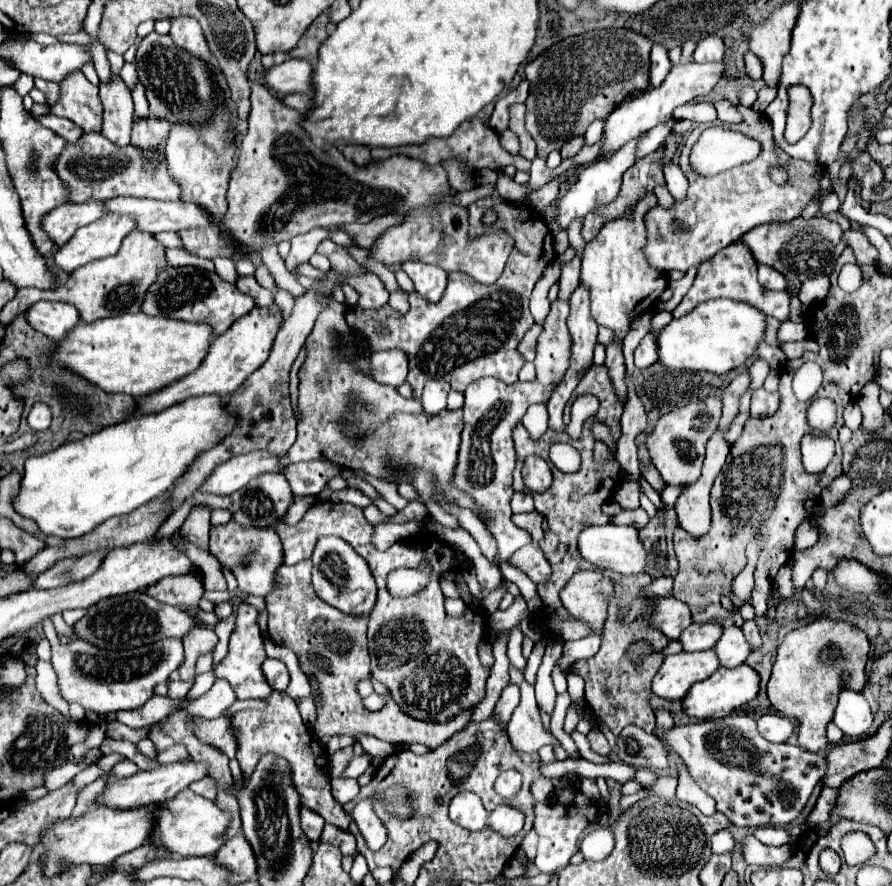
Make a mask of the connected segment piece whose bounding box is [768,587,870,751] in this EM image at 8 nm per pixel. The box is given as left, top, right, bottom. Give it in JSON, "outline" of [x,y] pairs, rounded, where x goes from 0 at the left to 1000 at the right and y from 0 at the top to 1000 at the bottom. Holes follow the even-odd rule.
{"outline":[[[901,663],[897,672],[904,685],[904,692],[910,701],[904,703],[899,710],[886,712],[874,726],[870,746],[865,753],[865,764],[861,769],[861,789],[870,802],[879,805],[881,809],[895,812],[892,827],[895,827],[897,843],[906,848],[919,848],[919,845],[926,845],[928,841],[926,818],[935,809],[939,784],[946,778],[962,780],[962,782],[969,778],[969,771],[971,771],[969,753],[973,746],[975,726],[971,721],[971,714],[953,705],[951,701],[926,696],[922,692],[919,676],[913,672],[910,665]],[[924,733],[942,733],[942,742],[935,748],[922,748],[919,737]]]}

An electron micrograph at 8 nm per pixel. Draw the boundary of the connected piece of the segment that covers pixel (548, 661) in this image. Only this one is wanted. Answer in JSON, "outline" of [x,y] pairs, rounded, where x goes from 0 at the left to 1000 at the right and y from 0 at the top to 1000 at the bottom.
{"outline":[[[630,728],[623,730],[612,730],[612,739],[608,744],[608,751],[603,755],[603,766],[601,766],[601,791],[605,802],[619,807],[621,802],[621,791],[623,791],[623,780],[617,766],[617,757],[619,757],[619,739],[628,737]]]}

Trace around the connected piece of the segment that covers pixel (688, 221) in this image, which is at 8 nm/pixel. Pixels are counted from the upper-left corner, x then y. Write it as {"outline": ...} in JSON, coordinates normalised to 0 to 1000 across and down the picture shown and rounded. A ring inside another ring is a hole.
{"outline":[[[827,120],[832,128],[831,139],[816,141],[823,148],[830,148],[843,157],[850,157],[854,164],[852,179],[830,186],[827,191],[818,191],[814,195],[805,198],[785,198],[774,186],[774,168],[776,161],[785,155],[785,150],[794,141],[783,141],[769,157],[762,175],[762,188],[769,195],[774,204],[771,225],[765,229],[756,229],[753,236],[733,234],[724,243],[724,256],[726,256],[726,274],[722,279],[722,288],[729,292],[729,297],[740,306],[762,304],[771,306],[774,301],[783,301],[785,297],[798,292],[807,281],[816,279],[818,274],[827,272],[836,261],[845,258],[854,252],[868,252],[868,249],[886,249],[897,243],[897,238],[904,234],[910,220],[919,213],[919,202],[926,195],[926,191],[917,184],[904,184],[897,179],[886,179],[881,186],[883,193],[883,207],[872,209],[863,202],[863,191],[872,188],[872,175],[868,170],[865,141],[861,132],[852,125],[845,125],[843,121]],[[731,252],[733,258],[738,258],[740,274],[731,272]]]}

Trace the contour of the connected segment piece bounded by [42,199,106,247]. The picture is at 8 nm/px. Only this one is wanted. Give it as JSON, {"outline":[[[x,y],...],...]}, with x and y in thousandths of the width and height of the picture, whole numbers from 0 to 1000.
{"outline":[[[94,227],[94,229],[72,229],[63,236],[58,236],[47,254],[49,254],[49,261],[56,265],[56,270],[70,279],[87,256],[92,254],[99,254],[108,247],[112,247],[114,243],[119,240],[119,229],[114,227]]]}

